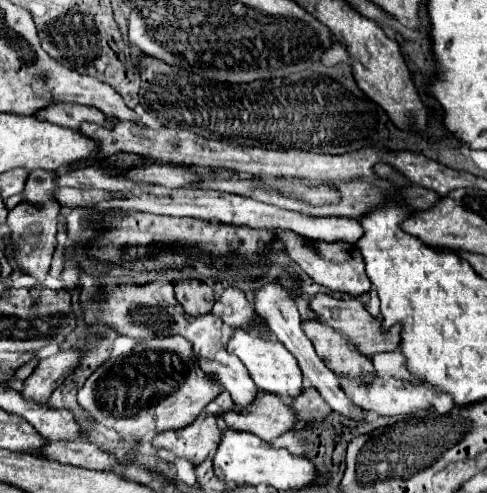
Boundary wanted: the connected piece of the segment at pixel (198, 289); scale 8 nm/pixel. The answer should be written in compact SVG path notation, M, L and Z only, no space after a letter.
M180 280L174 284L176 300L190 316L204 316L212 312L212 304L216 302L214 290L198 280Z

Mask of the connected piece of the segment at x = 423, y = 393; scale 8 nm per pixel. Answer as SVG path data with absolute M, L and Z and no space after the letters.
M338 376L340 384L344 384L344 392L348 392L348 396L352 396L352 402L360 404L360 408L368 410L368 412L376 412L380 416L396 416L396 414L412 414L412 412L420 412L430 408L432 398L438 396L438 392L432 392L432 388L428 388L426 384L412 384L412 382L400 382L396 378L390 380L382 380L380 376L372 376L372 380L368 380L368 384L364 384L362 380L352 380L352 378L342 378Z

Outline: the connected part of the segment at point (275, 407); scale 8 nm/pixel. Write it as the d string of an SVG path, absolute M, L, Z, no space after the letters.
M264 394L256 408L236 406L232 412L222 416L226 426L240 432L252 432L258 438L270 442L284 432L292 430L296 424L296 410L282 402L278 396Z

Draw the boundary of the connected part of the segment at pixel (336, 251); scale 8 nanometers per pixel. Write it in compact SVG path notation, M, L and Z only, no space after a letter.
M280 232L280 240L284 240L284 250L290 258L316 282L334 292L346 292L350 296L360 296L370 292L370 280L364 270L364 258L354 244L320 244L316 240L306 240L302 236L292 236L292 232Z

